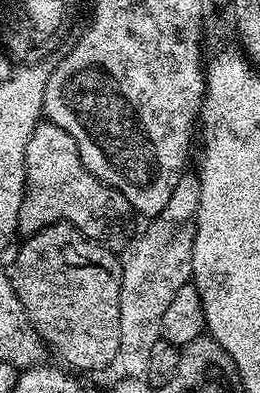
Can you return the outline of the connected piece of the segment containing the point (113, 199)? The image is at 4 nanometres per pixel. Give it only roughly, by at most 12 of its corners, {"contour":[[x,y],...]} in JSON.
{"contour":[[66,129],[26,145],[25,236],[61,221],[116,249],[134,218]]}

